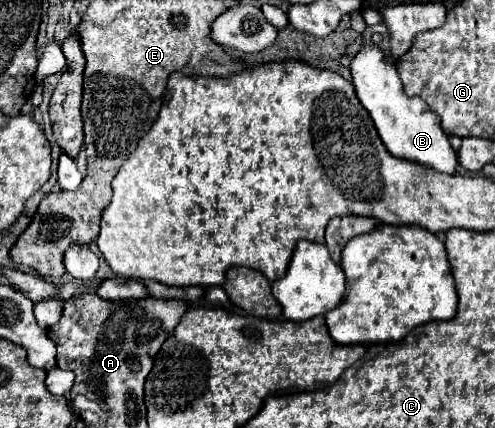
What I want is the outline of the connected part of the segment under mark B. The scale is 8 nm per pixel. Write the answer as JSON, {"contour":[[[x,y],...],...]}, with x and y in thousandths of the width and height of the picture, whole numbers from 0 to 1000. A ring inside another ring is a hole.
{"contour":[[[741,103],[713,136],[709,178],[713,178],[721,229],[745,262],[790,364],[818,369],[851,388],[867,388],[871,397],[887,397],[895,407],[919,407],[927,369],[923,355],[911,346],[903,313],[891,299],[891,276],[879,262],[871,262],[871,252],[846,224],[822,224],[814,215],[814,196],[802,178],[798,140],[778,145],[778,126],[762,107]]]}

